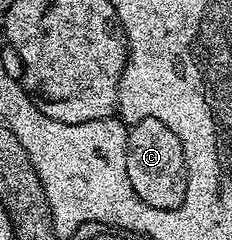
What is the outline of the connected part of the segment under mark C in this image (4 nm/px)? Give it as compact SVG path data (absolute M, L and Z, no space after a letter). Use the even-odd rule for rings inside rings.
M146 118L134 123L127 130L127 155L125 168L129 172L129 184L133 184L133 192L145 204L162 210L177 208L185 200L187 187L187 165L185 152L181 148L181 140L173 136L173 131L165 128L161 120Z

